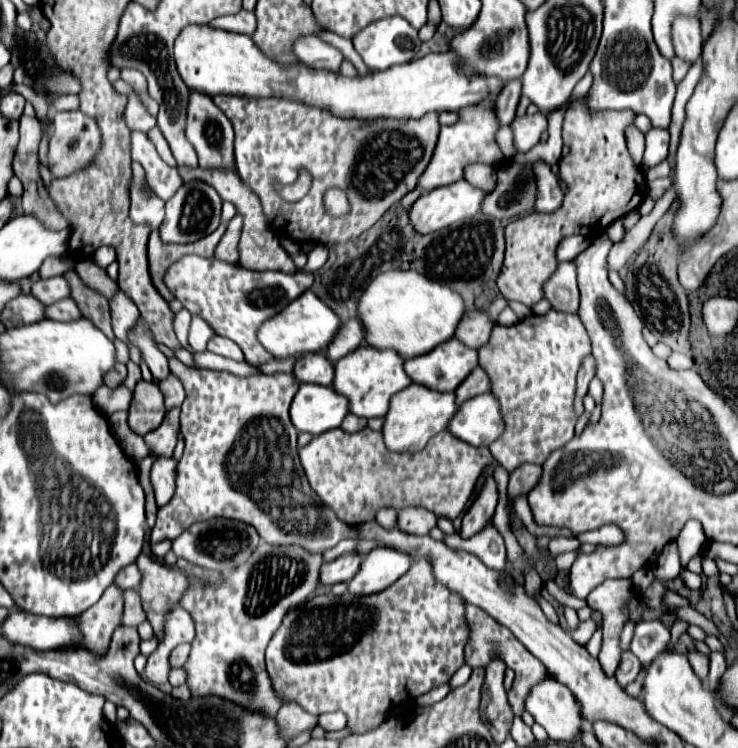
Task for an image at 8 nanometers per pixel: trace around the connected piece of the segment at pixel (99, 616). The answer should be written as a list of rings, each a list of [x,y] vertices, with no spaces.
[[[112,584],[102,594],[100,602],[96,602],[92,610],[80,614],[80,618],[84,618],[84,634],[88,634],[84,646],[100,646],[100,652],[104,654],[114,628],[122,624],[122,590]]]

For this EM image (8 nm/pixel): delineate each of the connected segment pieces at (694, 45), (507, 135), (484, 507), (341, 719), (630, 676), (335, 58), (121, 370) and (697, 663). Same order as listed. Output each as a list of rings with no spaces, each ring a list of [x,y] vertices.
[[[676,18],[674,26],[674,48],[676,56],[692,64],[700,52],[700,20],[698,18]]]
[[[510,125],[502,126],[496,133],[495,139],[507,159],[512,159],[516,155]]]
[[[488,478],[486,484],[484,484],[484,488],[482,488],[482,492],[478,494],[478,498],[474,500],[474,504],[470,506],[470,510],[462,518],[460,536],[462,538],[472,538],[474,534],[478,534],[492,520],[496,502],[498,502],[496,482],[494,482],[494,478]]]
[[[340,711],[322,714],[318,717],[318,725],[326,732],[340,731],[347,726],[348,719]]]
[[[624,652],[624,654],[622,654],[622,662],[620,662],[618,670],[616,670],[616,680],[618,680],[618,684],[620,684],[622,688],[626,688],[630,682],[636,680],[636,676],[640,674],[640,670],[642,670],[642,664],[638,662],[638,658],[636,658],[632,652]]]
[[[300,36],[292,42],[292,52],[296,54],[296,58],[306,64],[306,66],[316,66],[316,68],[326,68],[326,70],[338,70],[340,62],[342,62],[342,54],[322,42],[316,36]]]
[[[116,364],[116,370],[112,370],[112,374],[108,374],[108,388],[116,388],[122,380],[126,378],[126,366],[124,364]]]
[[[690,650],[690,652],[688,652],[688,660],[690,660],[692,668],[694,668],[694,674],[696,674],[700,680],[708,676],[708,656],[704,656],[704,654],[698,652],[698,650]]]

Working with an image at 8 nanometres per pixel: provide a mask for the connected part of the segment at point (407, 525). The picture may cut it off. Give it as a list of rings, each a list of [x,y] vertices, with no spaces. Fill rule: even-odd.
[[[406,506],[406,508],[400,508],[396,512],[398,512],[396,528],[406,532],[406,534],[424,536],[424,534],[428,534],[428,530],[432,526],[436,526],[436,516],[430,510],[416,508],[416,506]]]

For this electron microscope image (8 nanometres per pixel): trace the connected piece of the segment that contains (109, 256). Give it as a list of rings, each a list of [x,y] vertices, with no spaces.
[[[98,248],[94,252],[94,264],[100,268],[106,268],[114,260],[116,260],[116,252],[112,248]]]

